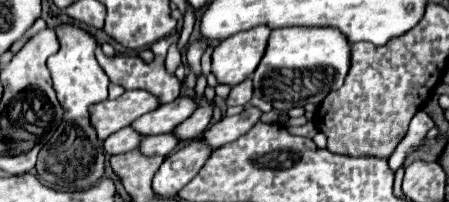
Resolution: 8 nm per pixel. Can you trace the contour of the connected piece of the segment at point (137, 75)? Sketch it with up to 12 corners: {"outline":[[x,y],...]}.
{"outline":[[172,36],[152,46],[154,60],[136,54],[96,60],[112,84],[148,90],[162,104],[182,94],[182,82],[166,72]]}

